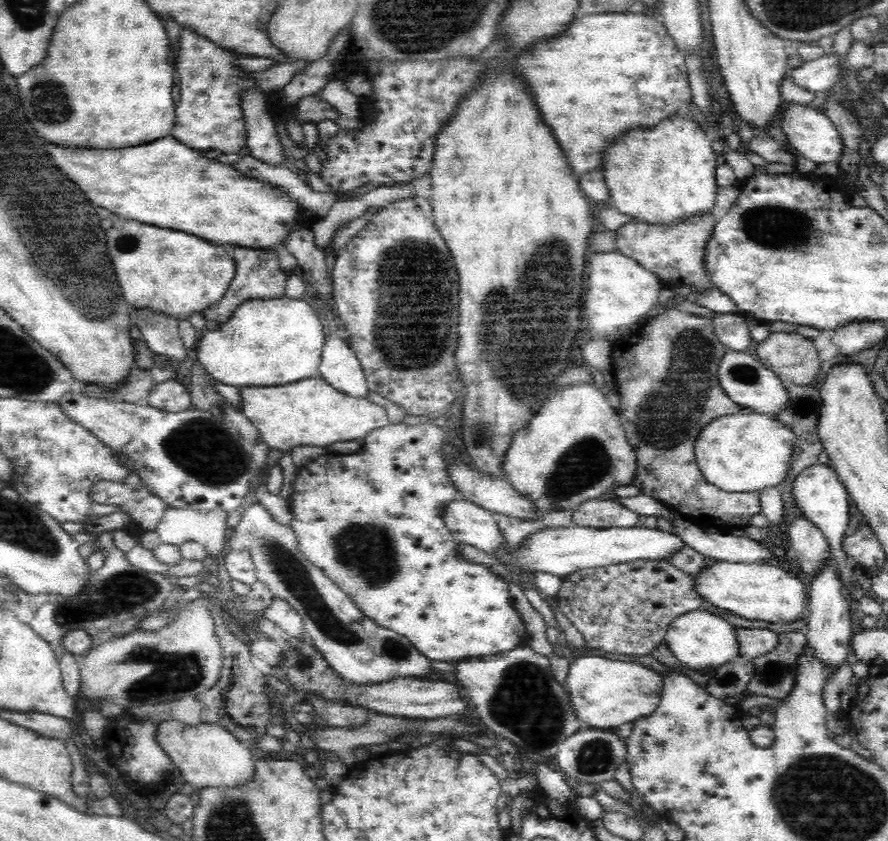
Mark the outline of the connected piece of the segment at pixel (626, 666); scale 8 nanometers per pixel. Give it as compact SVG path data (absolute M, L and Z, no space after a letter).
M578 652L571 655L566 690L578 719L591 727L614 729L656 711L663 694L663 674L661 669L653 670L637 662L587 656Z

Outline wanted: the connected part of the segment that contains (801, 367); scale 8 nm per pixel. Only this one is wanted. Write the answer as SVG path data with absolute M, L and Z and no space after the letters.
M773 332L756 346L756 354L764 366L773 370L778 378L782 380L792 380L794 384L810 384L818 372L820 372L820 360L818 351L814 348L812 341L797 332Z

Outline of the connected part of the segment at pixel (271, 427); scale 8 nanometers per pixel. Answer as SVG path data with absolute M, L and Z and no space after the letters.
M322 377L280 386L248 386L240 389L242 412L254 423L262 441L270 448L283 453L279 465L283 471L283 486L278 494L288 500L292 495L292 482L297 469L292 461L295 447L311 445L325 447L336 442L364 440L374 430L392 425L386 410L366 399L353 397L336 390Z

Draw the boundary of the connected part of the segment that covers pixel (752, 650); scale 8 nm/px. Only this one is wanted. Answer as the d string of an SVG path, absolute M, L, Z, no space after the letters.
M736 627L735 636L739 642L739 656L756 659L778 646L778 633L768 628Z

